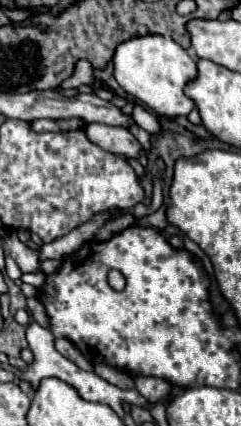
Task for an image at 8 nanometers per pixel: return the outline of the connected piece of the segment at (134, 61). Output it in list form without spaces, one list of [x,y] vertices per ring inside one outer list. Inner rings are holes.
[[[145,35],[123,41],[113,55],[113,75],[123,91],[145,103],[153,113],[165,117],[185,117],[195,103],[185,97],[183,87],[197,75],[195,61],[169,35]]]

